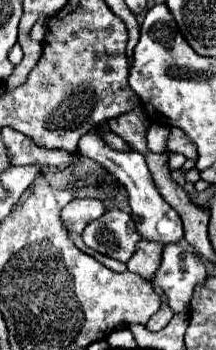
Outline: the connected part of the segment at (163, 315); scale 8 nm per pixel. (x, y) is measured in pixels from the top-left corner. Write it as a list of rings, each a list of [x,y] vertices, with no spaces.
[[[162,296],[162,306],[160,306],[160,310],[146,322],[148,332],[160,332],[160,330],[172,320],[172,316],[174,316],[174,312],[168,308],[168,298]]]

